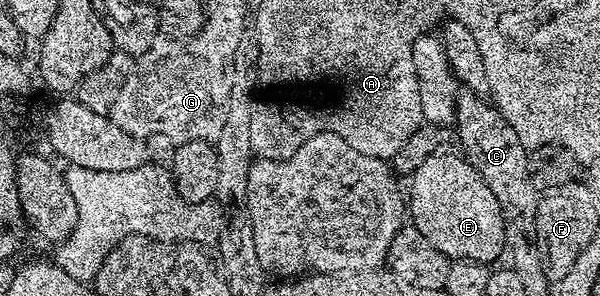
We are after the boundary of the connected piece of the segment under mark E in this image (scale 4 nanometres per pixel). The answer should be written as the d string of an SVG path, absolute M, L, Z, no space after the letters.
M439 152L432 156L422 164L409 178L410 185L410 205L408 201L408 217L412 220L413 228L420 231L420 235L424 235L424 239L428 239L428 243L432 243L432 247L436 247L436 251L440 251L444 256L450 258L451 261L475 261L484 266L489 266L490 261L494 261L498 256L504 253L504 219L500 215L500 203L496 203L492 191L488 191L488 186L484 184L484 179L480 179L480 175L476 175L476 171L472 171L470 164L466 162L466 158L461 155Z

